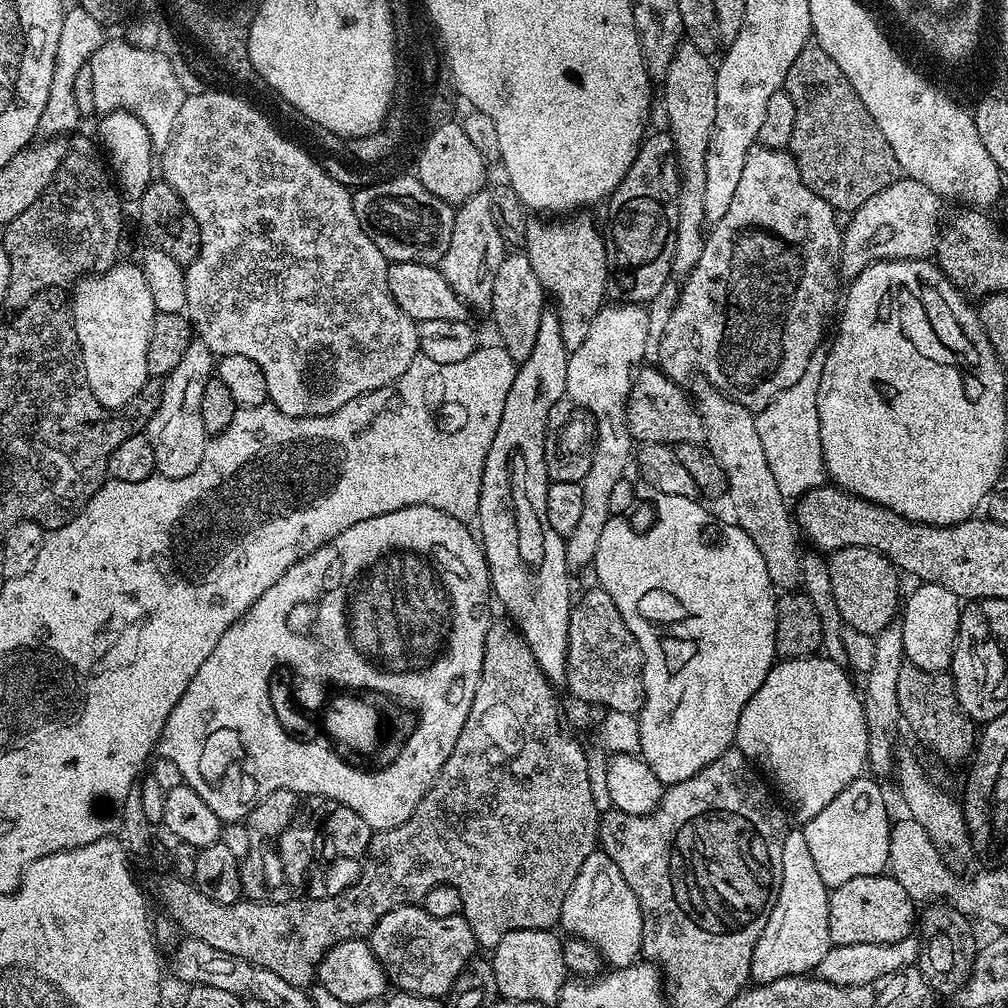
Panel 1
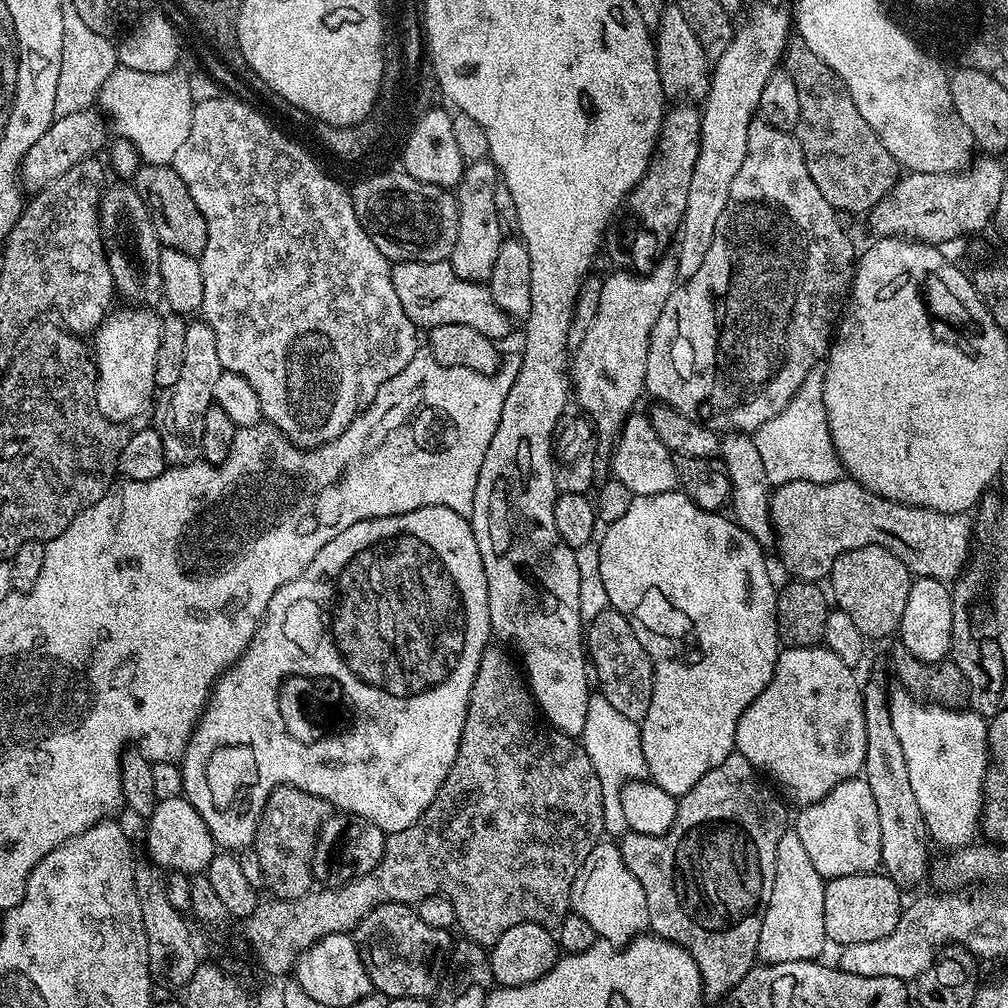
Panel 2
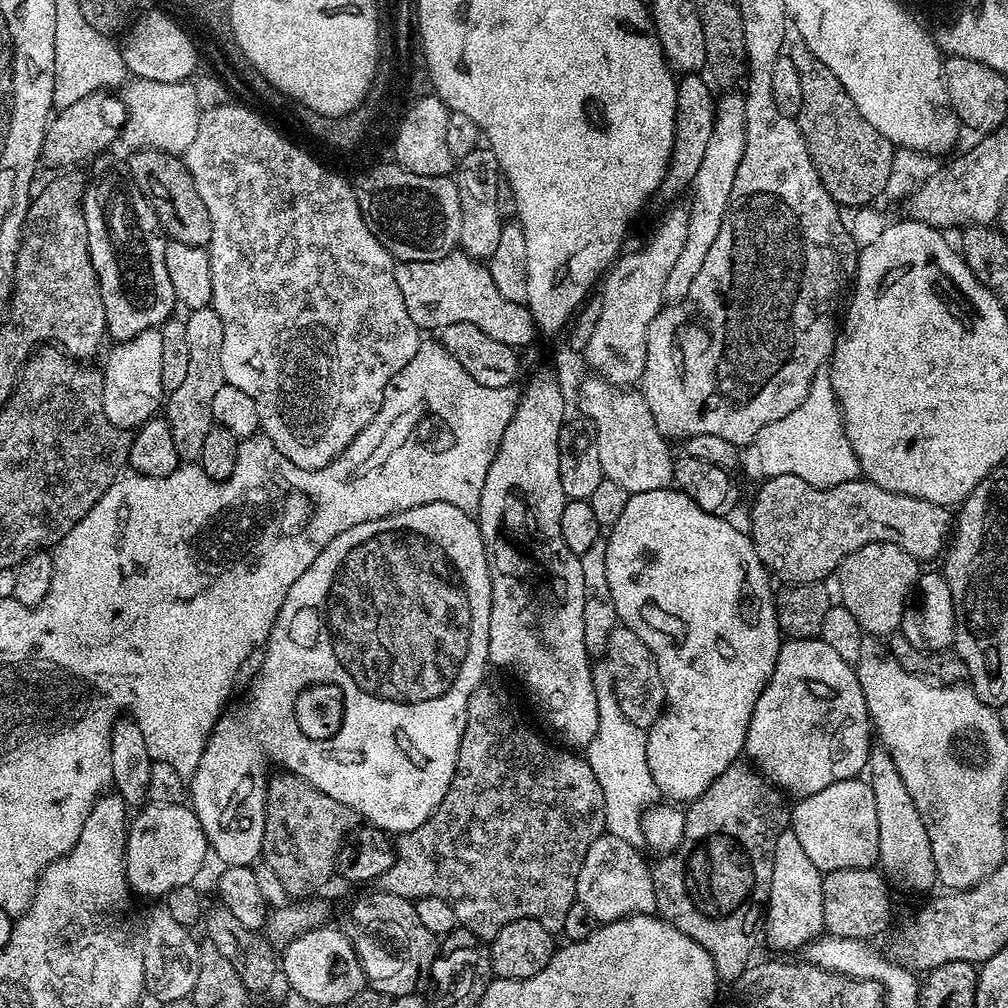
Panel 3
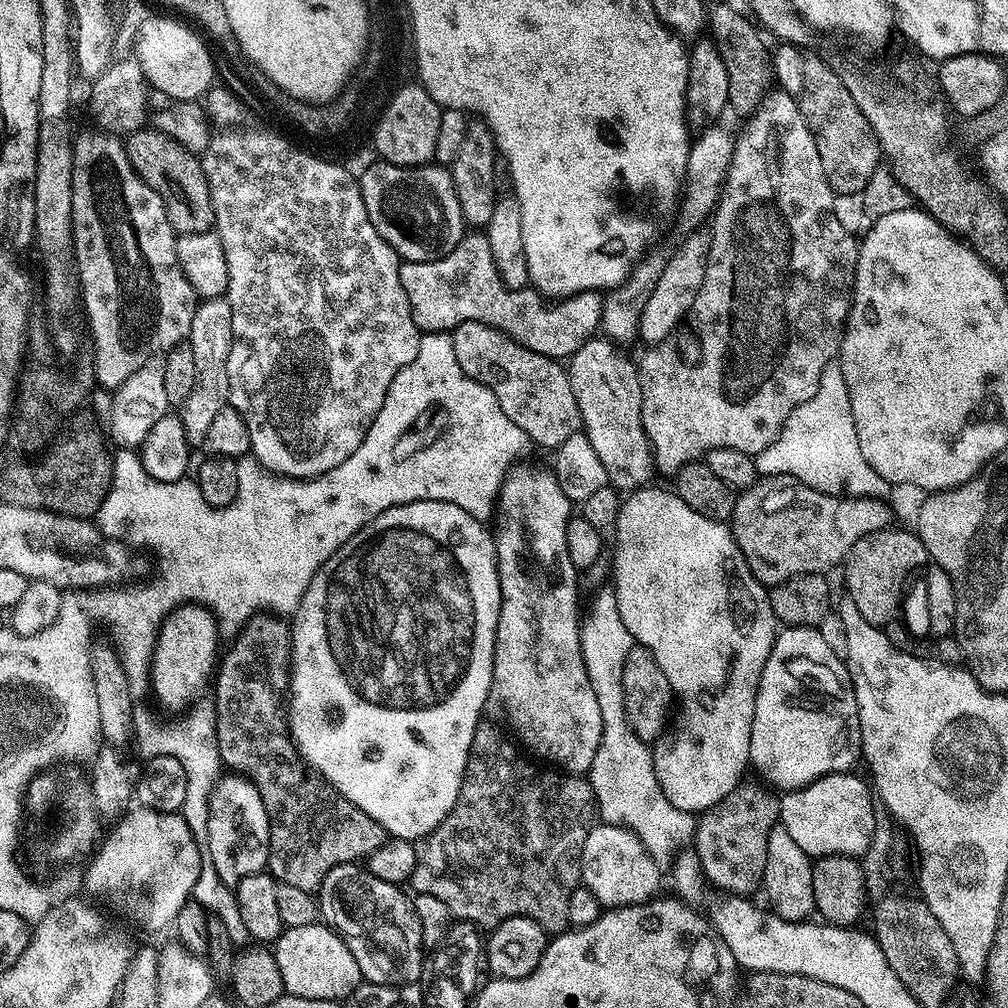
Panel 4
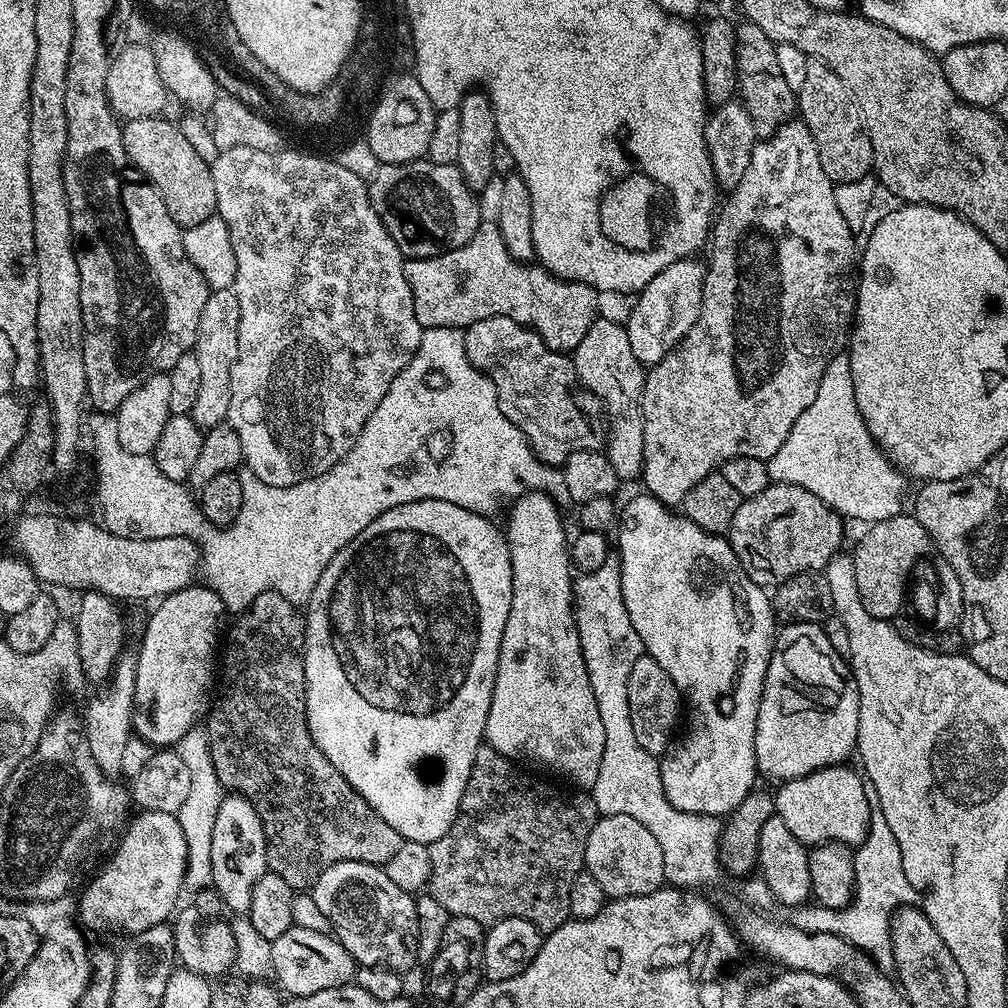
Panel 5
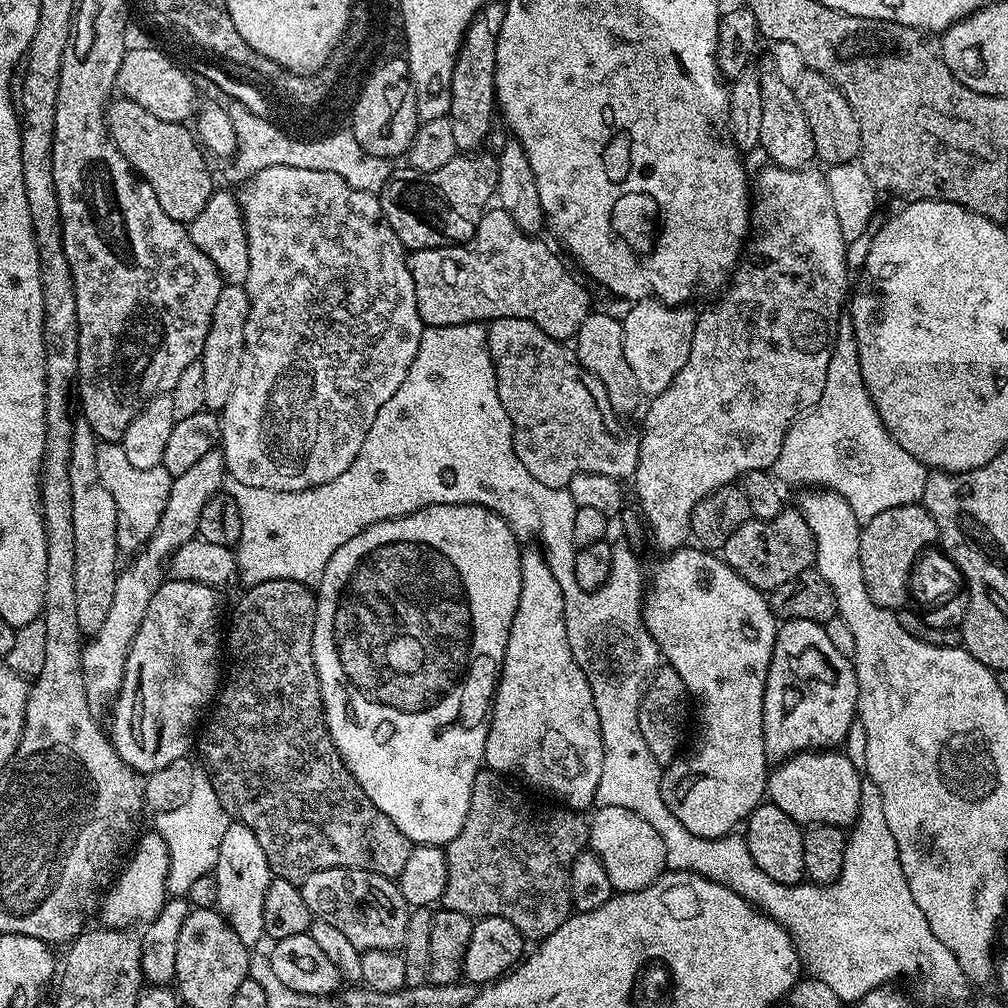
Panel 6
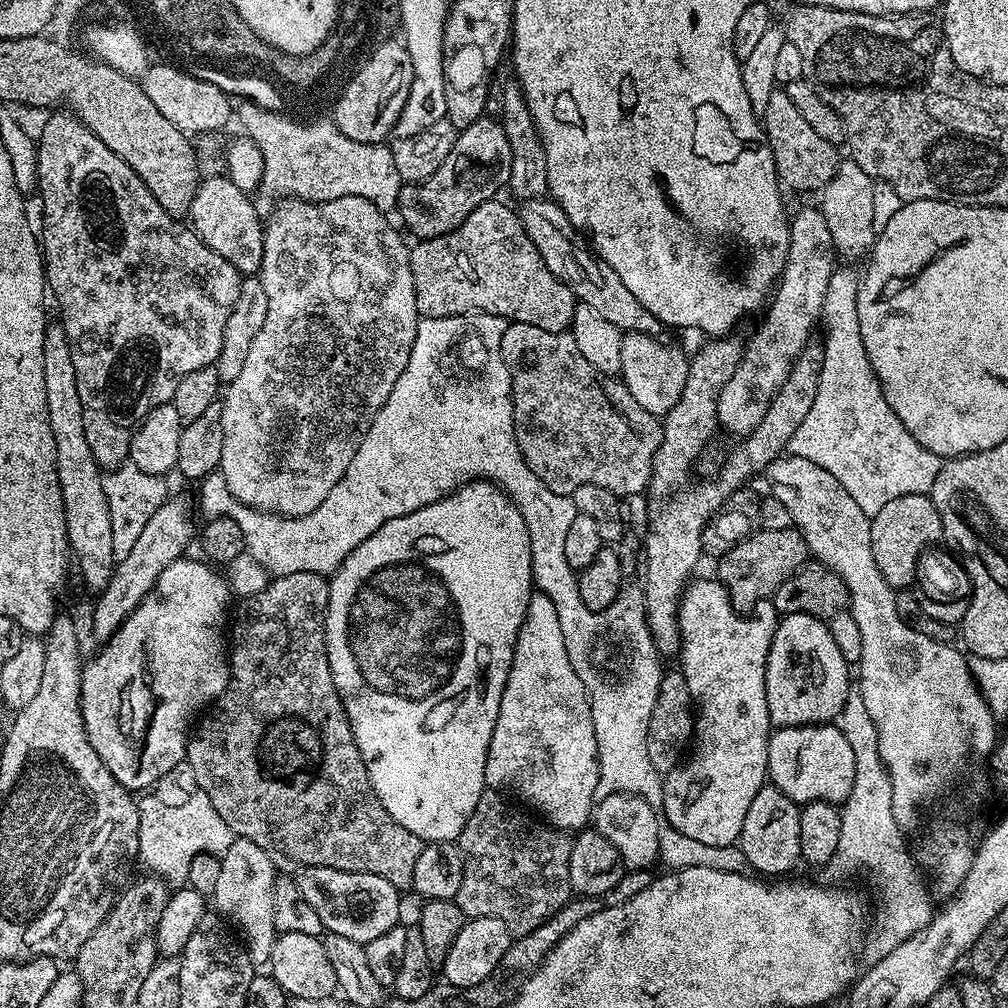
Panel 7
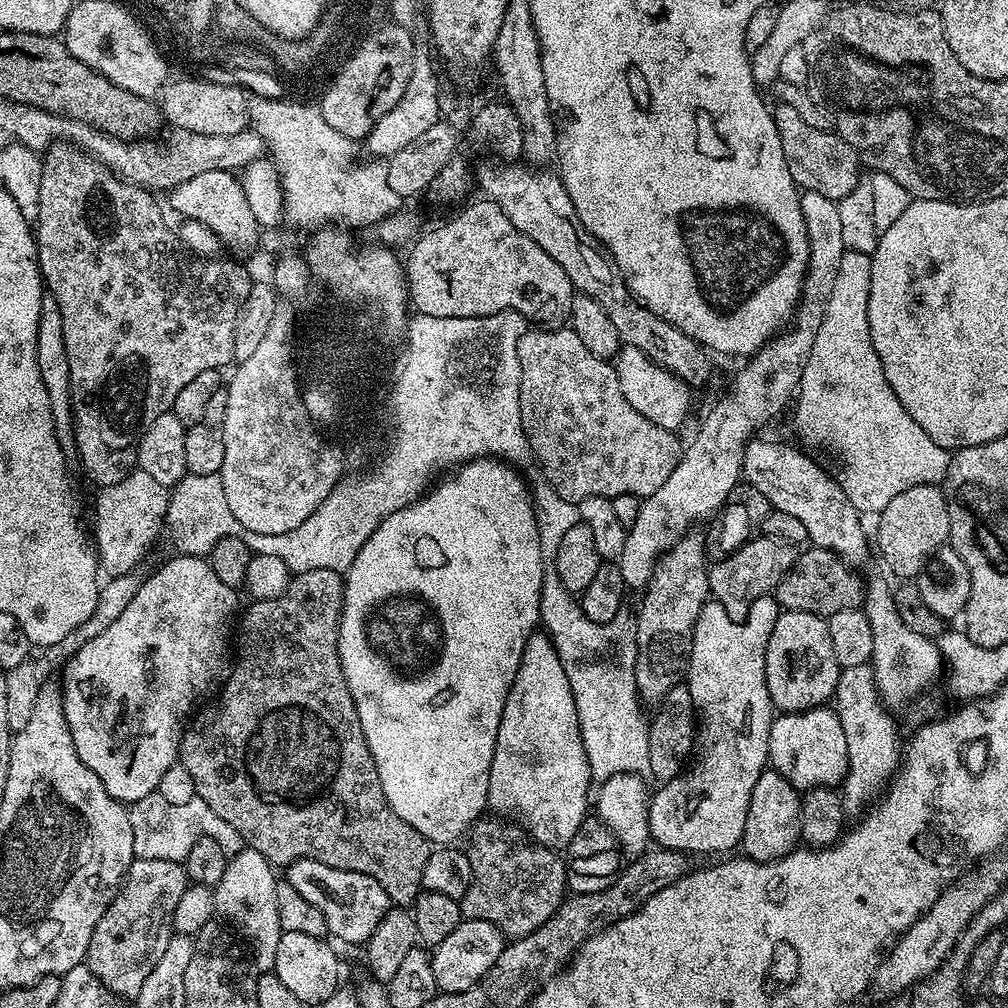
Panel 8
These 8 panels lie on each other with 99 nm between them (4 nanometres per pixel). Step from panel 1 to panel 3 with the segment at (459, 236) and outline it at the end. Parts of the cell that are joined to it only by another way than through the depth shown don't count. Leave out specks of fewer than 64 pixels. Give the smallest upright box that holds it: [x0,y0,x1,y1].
[454,146,504,262]

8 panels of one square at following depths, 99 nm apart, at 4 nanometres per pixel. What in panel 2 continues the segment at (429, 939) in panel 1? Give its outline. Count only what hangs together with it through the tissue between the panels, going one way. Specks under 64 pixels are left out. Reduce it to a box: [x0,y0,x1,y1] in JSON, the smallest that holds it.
[354,904,454,998]

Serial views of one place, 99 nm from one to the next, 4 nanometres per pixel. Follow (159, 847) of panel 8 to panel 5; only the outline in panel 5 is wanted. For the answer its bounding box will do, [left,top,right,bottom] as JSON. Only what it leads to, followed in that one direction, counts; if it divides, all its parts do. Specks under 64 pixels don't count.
[174,727,226,894]

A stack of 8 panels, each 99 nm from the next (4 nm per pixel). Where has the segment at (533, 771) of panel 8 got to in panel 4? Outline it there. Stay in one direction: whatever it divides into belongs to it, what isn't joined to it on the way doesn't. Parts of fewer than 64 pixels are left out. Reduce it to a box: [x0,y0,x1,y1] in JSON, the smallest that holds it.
[491,463,602,774]

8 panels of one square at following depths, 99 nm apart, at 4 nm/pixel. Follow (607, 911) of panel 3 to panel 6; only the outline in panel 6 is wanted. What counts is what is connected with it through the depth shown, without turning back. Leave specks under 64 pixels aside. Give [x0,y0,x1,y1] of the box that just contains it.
[588,806,668,892]

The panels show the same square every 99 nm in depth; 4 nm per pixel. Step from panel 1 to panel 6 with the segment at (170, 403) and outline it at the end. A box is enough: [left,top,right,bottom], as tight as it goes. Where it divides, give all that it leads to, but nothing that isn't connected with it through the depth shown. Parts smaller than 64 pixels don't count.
[198,284,250,410]

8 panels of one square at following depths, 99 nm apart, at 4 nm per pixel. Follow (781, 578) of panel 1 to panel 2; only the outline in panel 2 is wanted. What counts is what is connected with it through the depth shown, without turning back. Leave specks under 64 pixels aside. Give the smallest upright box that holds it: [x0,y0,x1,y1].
[718,431,776,549]

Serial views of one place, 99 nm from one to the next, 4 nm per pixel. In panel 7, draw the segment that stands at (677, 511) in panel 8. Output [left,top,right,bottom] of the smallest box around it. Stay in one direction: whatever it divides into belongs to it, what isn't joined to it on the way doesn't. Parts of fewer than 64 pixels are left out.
[716,208,838,438]

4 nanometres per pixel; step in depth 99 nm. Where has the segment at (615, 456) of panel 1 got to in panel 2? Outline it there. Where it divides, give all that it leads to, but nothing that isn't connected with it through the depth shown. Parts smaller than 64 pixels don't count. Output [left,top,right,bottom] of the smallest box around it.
[570,254,677,445]

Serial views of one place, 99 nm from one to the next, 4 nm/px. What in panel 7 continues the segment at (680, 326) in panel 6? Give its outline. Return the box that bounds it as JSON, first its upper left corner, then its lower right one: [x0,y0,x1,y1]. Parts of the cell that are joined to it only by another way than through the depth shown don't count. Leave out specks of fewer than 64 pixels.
[620,332,689,418]

